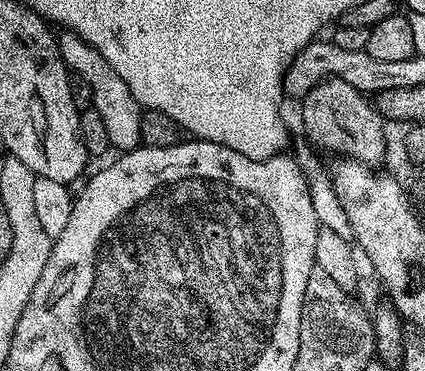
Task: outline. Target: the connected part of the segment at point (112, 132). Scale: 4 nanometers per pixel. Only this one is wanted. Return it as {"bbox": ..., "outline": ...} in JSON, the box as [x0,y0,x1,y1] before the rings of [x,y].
{"bbox":[58,30,142,153],"outline":[[[65,30],[59,36],[58,46],[64,66],[75,78],[90,85],[92,108],[96,110],[98,117],[102,117],[112,147],[115,150],[118,149],[117,152],[123,153],[141,146],[142,108],[130,93],[130,89],[126,89],[126,81],[122,81],[122,77],[118,77],[118,73],[114,73],[114,69],[110,69],[110,65],[102,57],[102,53],[98,53],[98,49],[94,49],[86,41],[82,41],[74,32]]]}

